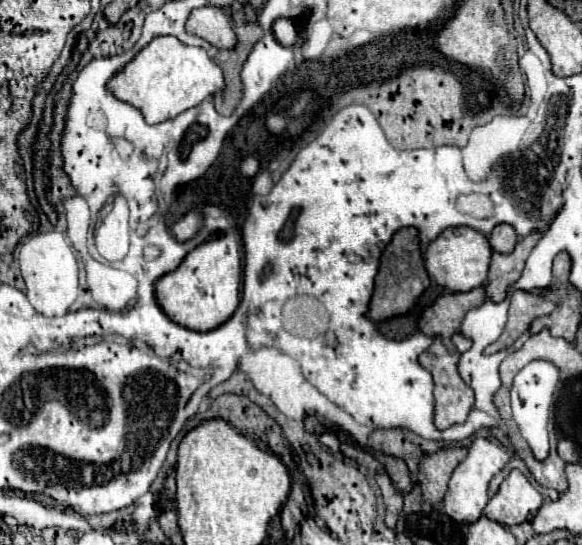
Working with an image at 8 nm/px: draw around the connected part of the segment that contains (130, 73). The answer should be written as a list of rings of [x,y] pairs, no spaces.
[[[166,35],[154,37],[132,61],[128,61],[108,81],[110,93],[142,111],[146,123],[168,121],[182,111],[200,105],[208,95],[214,95],[224,87],[222,69],[206,55],[202,47],[190,47],[182,41]]]

